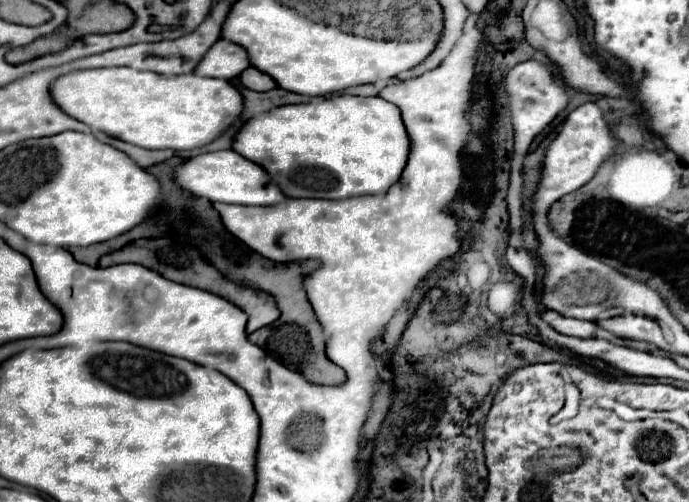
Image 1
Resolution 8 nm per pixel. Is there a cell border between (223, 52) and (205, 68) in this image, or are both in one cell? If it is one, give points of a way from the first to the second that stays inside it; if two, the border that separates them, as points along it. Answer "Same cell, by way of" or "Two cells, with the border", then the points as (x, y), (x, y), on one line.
Same cell, by way of (215, 59)

